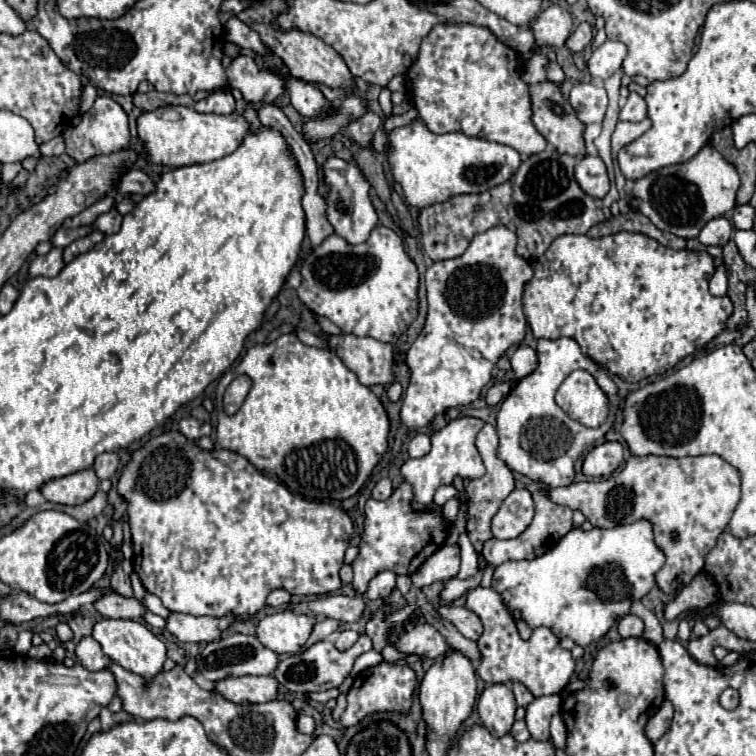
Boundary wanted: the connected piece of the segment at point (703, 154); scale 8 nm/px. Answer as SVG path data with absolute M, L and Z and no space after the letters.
M703 146L691 160L687 160L683 164L677 164L677 166L661 168L657 172L651 172L651 174L643 176L641 180L627 180L619 172L617 162L613 162L613 166L615 166L615 182L617 182L619 196L623 200L627 200L631 208L641 210L641 214L645 214L659 230L671 232L679 238L697 238L701 228L711 218L723 216L727 210L735 208L735 194L737 194L737 188L739 188L739 174L737 174L735 166L731 162L727 162L713 146Z

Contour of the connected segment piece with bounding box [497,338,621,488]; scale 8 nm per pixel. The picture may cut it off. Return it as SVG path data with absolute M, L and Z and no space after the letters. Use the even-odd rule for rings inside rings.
M555 338L555 340L539 340L537 344L537 356L539 364L537 368L521 378L503 400L499 414L497 414L497 434L499 434L499 458L511 466L513 472L525 474L531 480L539 480L551 488L555 486L569 486L575 478L575 460L587 452L597 440L601 440L613 426L615 414L621 406L617 384L611 380L609 372L599 366L595 360L587 358L579 344L573 338ZM557 370L589 370L599 386L609 396L609 418L599 428L587 428L575 420L571 420L557 404L555 404L555 392L557 392Z

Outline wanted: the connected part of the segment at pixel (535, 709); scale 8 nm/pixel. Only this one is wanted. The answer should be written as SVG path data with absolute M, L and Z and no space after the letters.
M539 696L525 708L525 722L535 740L549 740L549 720L561 708L561 696Z

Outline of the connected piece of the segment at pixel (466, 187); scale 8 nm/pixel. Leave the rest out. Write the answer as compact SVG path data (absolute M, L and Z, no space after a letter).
M419 118L389 132L387 160L391 164L395 182L403 186L405 202L415 208L445 202L455 194L485 192L509 180L517 172L521 162L519 152L515 152L511 146L483 138L471 138L461 132L433 134Z

